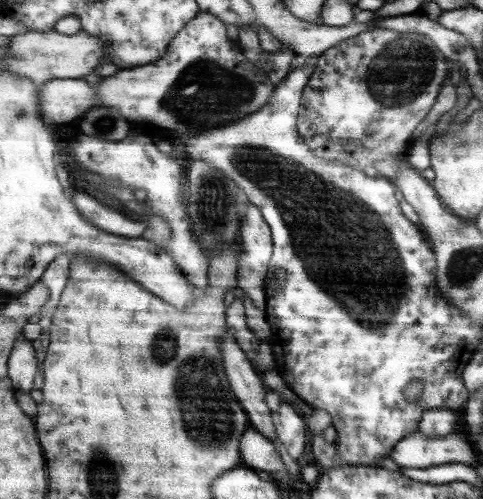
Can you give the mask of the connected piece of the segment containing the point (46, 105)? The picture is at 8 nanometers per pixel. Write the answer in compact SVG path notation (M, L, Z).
M56 79L41 86L41 114L50 124L64 125L81 117L95 103L94 87L82 79Z

